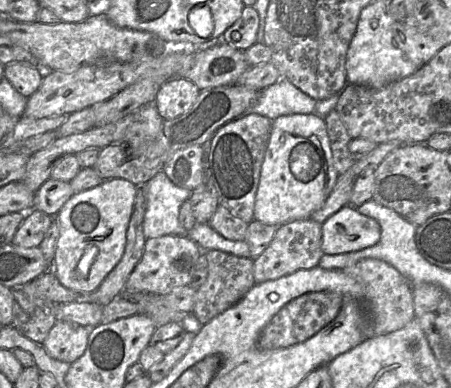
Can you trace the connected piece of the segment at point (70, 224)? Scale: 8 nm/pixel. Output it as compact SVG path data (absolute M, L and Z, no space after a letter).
M124 179L104 180L100 185L74 194L55 215L59 239L53 261L53 272L60 283L81 295L94 292L123 257L129 221L134 208L137 186Z

